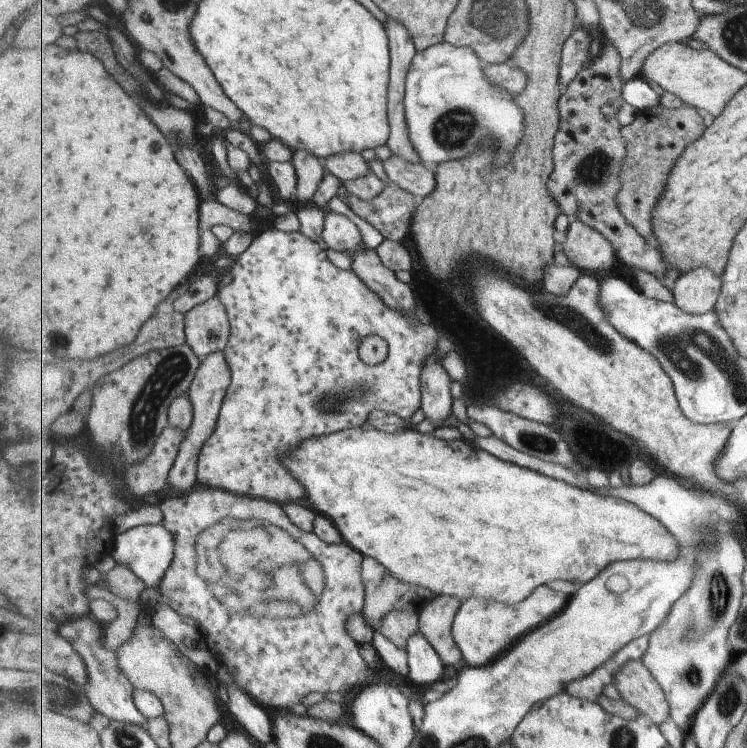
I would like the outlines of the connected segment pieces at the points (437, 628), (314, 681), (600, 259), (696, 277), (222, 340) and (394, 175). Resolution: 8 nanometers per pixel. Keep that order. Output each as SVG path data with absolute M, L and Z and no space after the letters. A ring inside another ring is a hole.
M438 595L420 610L420 632L433 645L447 666L460 669L465 665L462 650L454 639L454 622L463 600Z
M197 486L185 495L169 496L161 502L163 524L174 535L175 556L163 577L163 601L179 616L195 620L208 650L214 658L230 670L234 682L258 703L269 708L291 708L303 702L313 692L340 692L343 695L373 680L373 669L360 652L358 643L347 630L347 623L355 615L363 615L366 586L362 579L365 556L345 540L340 544L325 543L315 532L299 530L278 502L231 494L227 490ZM227 516L247 520L261 518L285 528L319 559L326 574L326 589L319 597L317 608L301 618L283 620L255 618L251 614L231 612L215 600L205 580L197 576L195 540L205 528Z
M581 221L569 224L563 252L568 260L583 272L611 272L617 264L614 243L603 233Z
M698 268L680 275L672 288L675 304L692 315L715 312L722 292L722 277L712 270Z
M219 296L197 305L186 314L187 344L199 355L223 353L230 342L232 326Z
M395 155L382 163L389 180L414 194L417 202L426 199L435 190L436 173L427 164L412 163Z

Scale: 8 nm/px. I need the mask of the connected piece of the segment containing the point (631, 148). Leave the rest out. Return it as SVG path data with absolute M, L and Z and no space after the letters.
M661 104L647 110L639 110L635 121L623 128L628 144L628 158L624 161L624 182L618 196L621 212L646 239L654 234L652 214L663 196L670 172L686 148L706 133L703 112L686 105L678 109L665 109Z

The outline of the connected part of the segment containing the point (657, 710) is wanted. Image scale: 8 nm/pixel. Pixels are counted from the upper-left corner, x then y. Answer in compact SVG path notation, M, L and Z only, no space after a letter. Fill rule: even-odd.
M643 660L623 665L614 674L614 687L621 698L655 724L671 720L670 701L658 679Z

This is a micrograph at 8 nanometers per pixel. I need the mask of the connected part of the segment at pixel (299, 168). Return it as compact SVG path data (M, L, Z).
M305 149L294 153L293 164L298 174L298 196L294 205L312 204L315 193L325 176L323 174L325 161Z

